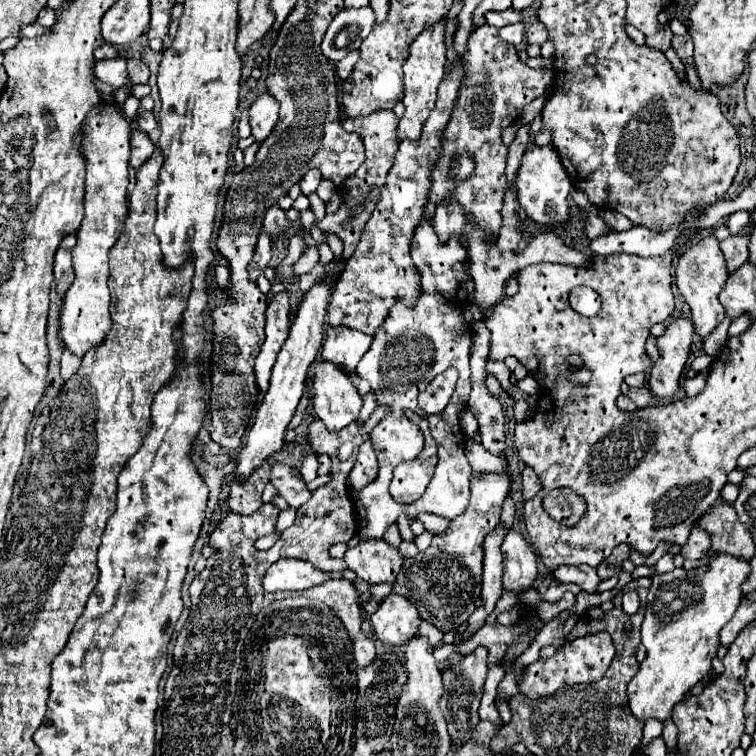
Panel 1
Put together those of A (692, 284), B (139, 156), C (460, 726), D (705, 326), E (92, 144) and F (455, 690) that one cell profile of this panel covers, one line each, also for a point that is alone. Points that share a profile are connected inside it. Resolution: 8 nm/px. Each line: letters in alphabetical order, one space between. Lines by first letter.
A D
B
C F
E

